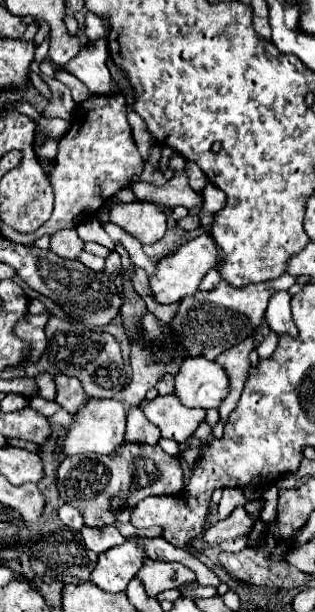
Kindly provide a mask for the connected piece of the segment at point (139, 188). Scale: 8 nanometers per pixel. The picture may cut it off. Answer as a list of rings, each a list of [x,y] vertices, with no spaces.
[[[177,171],[175,177],[171,177],[163,187],[155,187],[151,183],[133,183],[133,193],[139,201],[151,201],[161,203],[165,207],[183,205],[187,209],[201,203],[201,195],[195,193],[189,187],[189,179],[185,177],[185,171]]]

